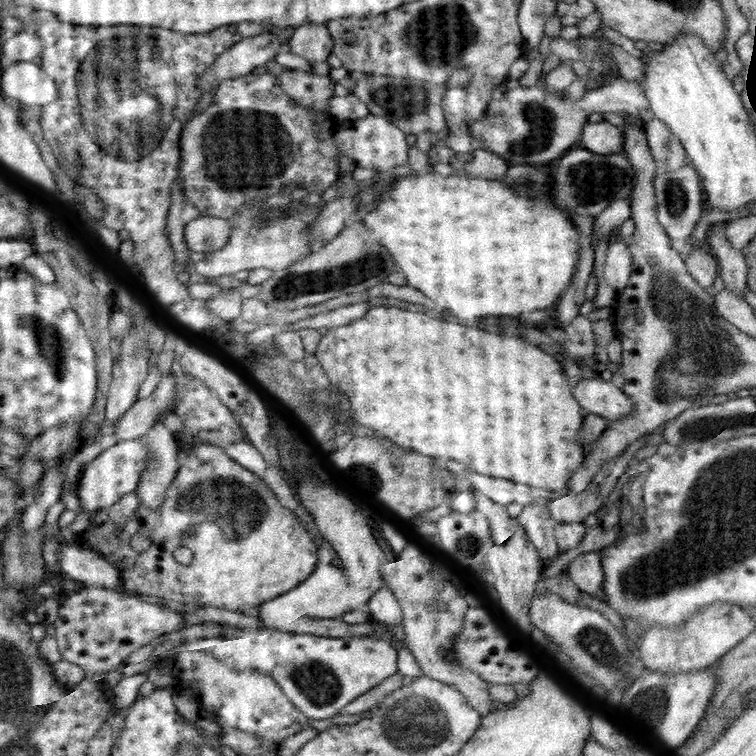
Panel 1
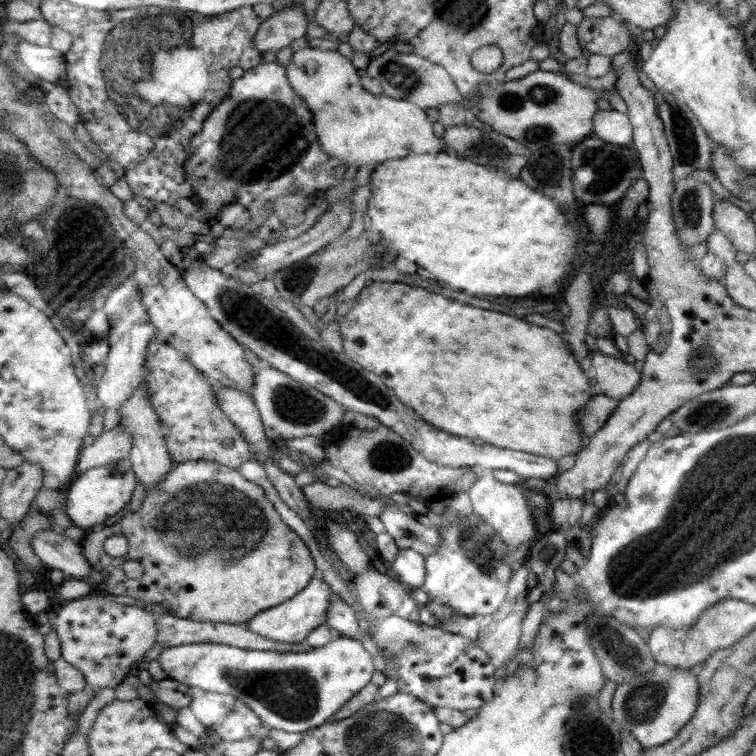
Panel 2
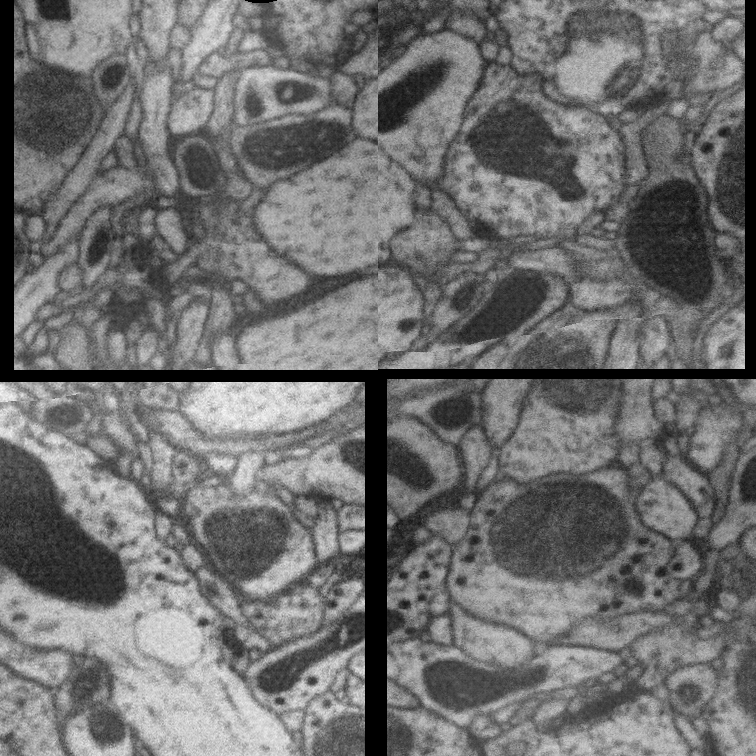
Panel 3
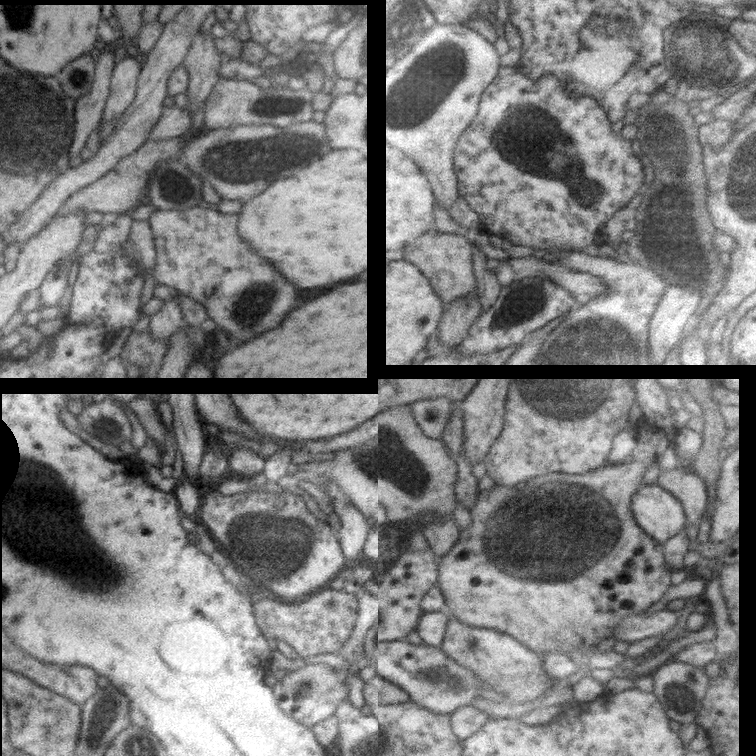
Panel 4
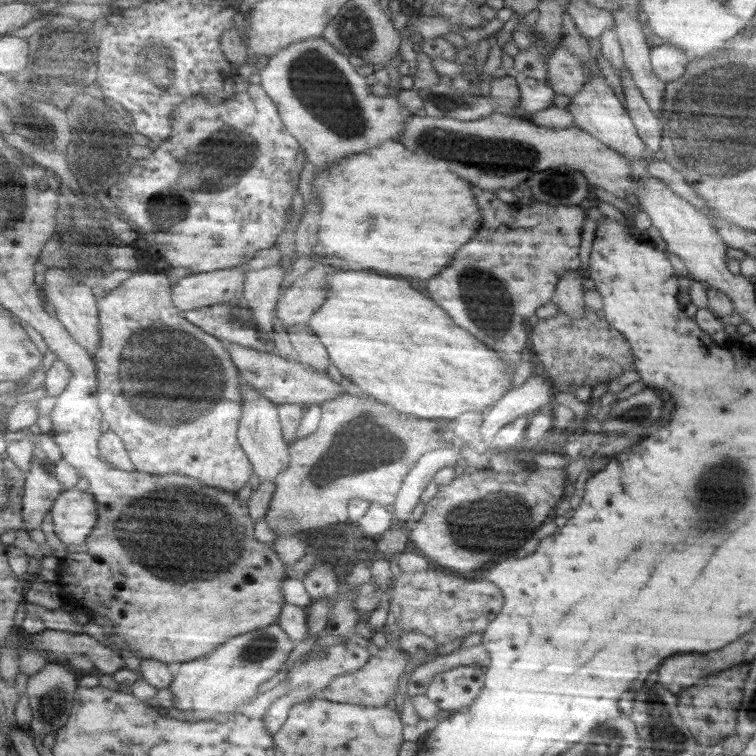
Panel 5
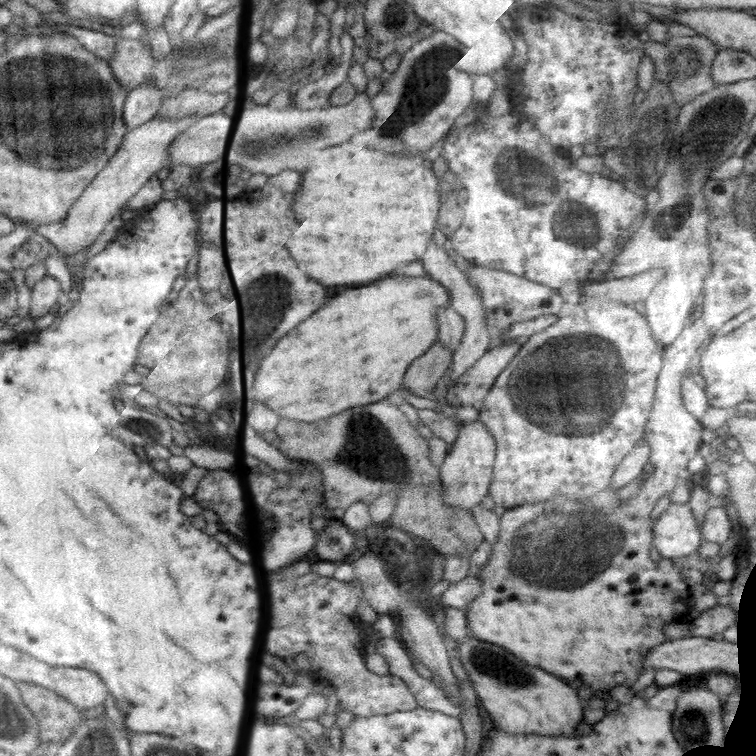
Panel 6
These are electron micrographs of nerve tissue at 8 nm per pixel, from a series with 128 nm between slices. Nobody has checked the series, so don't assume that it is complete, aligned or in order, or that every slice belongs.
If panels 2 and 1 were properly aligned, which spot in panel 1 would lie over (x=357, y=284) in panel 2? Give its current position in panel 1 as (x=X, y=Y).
(x=334, y=299)

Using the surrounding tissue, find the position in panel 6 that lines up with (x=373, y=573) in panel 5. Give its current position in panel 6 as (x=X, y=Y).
(x=359, y=582)

